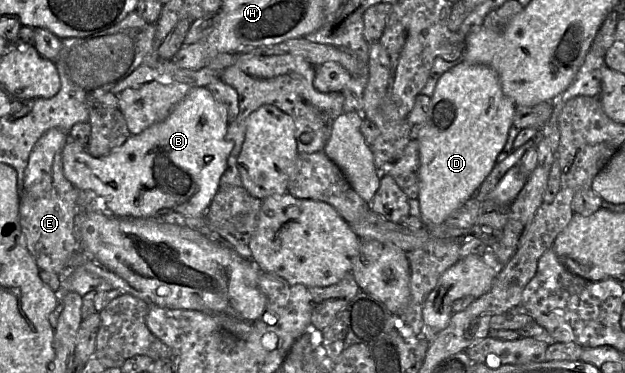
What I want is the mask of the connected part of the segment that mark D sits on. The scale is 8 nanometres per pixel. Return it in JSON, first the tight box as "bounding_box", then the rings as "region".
{"bounding_box":[417,61,516,229],"region":[[[460,61],[439,78],[431,96],[426,123],[417,137],[420,151],[420,219],[427,229],[443,224],[455,210],[474,196],[497,163],[497,157],[513,126],[516,108],[514,101],[503,93],[498,74],[487,65]]]}

